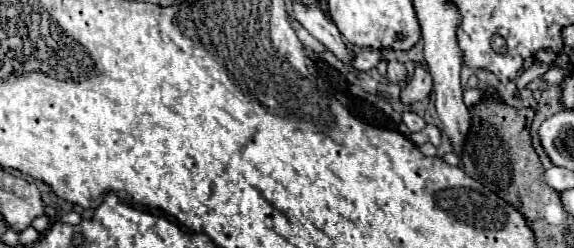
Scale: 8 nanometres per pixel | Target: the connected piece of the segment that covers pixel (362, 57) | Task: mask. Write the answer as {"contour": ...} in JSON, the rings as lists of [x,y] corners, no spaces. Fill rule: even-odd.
{"contour":[[[371,49],[371,51],[355,51],[353,65],[359,71],[369,71],[377,67],[377,63],[383,59],[383,49]]]}

